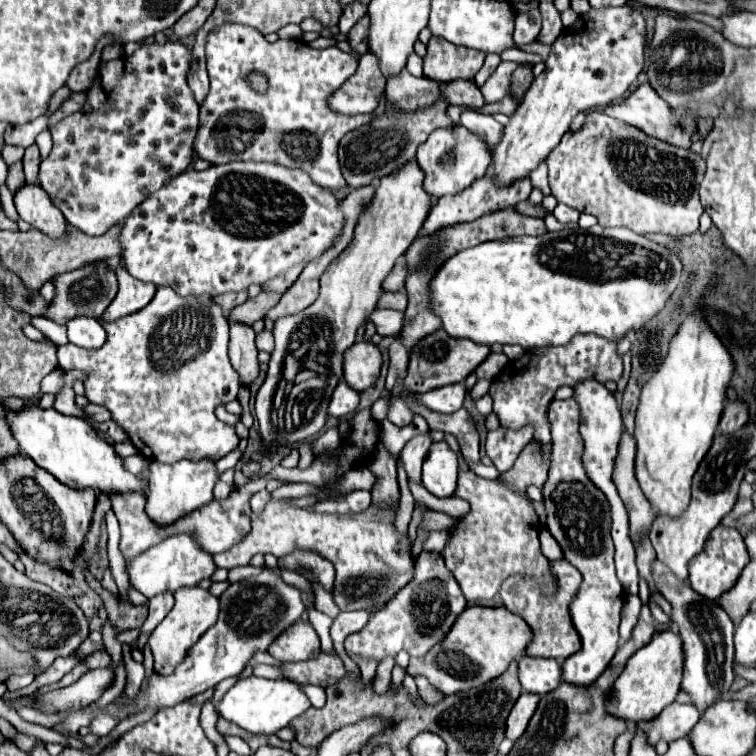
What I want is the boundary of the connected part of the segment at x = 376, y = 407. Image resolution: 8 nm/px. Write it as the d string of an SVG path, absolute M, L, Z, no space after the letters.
M390 396L380 398L376 404L372 404L372 416L374 416L378 422L386 420L386 418L388 418L388 406L390 406Z

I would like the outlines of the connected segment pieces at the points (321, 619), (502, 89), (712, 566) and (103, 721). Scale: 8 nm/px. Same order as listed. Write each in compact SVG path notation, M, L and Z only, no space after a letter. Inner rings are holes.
M302 590L302 596L304 596L304 606L306 606L306 612L308 612L308 618L310 618L314 630L318 632L318 636L320 636L320 640L322 640L322 650L326 650L326 652L328 652L328 650L334 650L330 632L328 632L332 620L330 620L328 616L322 616L322 612L318 612L318 610L314 608L314 594L308 594L308 592Z
M500 62L496 72L480 88L484 92L486 102L498 102L506 96L512 96L512 72L520 66L520 62Z
M718 526L716 530L712 530L708 542L704 544L704 550L690 562L690 586L702 594L704 598L718 598L724 592L728 592L736 580L740 578L744 566L748 564L748 552L746 552L746 544L742 534L736 528L726 528L726 526Z
M98 716L98 718L92 720L92 724L90 724L90 732L96 734L96 736L106 736L106 734L110 734L110 730L112 730L116 724L118 724L118 722L112 720L110 716Z

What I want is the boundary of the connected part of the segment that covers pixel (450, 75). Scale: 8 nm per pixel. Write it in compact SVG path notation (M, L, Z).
M430 38L424 56L424 74L434 80L474 78L484 64L484 52L448 44L448 40Z

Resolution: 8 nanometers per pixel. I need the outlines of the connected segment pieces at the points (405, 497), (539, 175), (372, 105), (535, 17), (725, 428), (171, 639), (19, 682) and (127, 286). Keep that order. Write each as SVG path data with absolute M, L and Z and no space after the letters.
M400 454L397 456L397 473L400 488L400 505L396 513L394 525L396 530L403 536L408 532L408 526L412 519L415 500L408 486L407 474L400 462Z
M540 164L534 172L532 172L532 176L530 176L530 182L532 182L532 188L536 188L536 190L540 190L544 196L550 196L552 192L550 192L550 186L548 186L548 176L546 176L546 164Z
M366 52L360 58L358 70L350 76L338 92L328 100L334 112L352 116L352 114L370 114L378 108L380 98L384 94L386 80L378 68L378 60Z
M530 10L526 14L520 14L516 18L516 30L514 30L514 44L516 46L524 46L536 40L536 36L540 34L542 28L542 16L540 10Z
M732 400L724 406L720 424L718 424L718 432L720 434L732 434L736 432L740 426L744 426L748 420L748 408L744 402L740 400Z
M200 586L176 590L174 600L174 608L148 638L148 646L154 659L154 671L165 676L174 672L176 666L184 660L188 648L200 638L200 634L204 634L212 624L216 624L220 612L220 600Z
M34 674L10 676L10 678L6 680L6 686L8 686L8 690L22 690L22 688L26 688L26 686L28 686L32 680L34 680Z
M122 260L118 264L116 276L118 276L120 290L118 290L116 298L112 300L112 304L106 308L106 312L102 314L104 322L114 322L118 318L124 318L128 314L142 310L144 306L148 306L148 302L154 298L154 292L156 292L154 284L144 284L144 282L132 278L126 272Z

